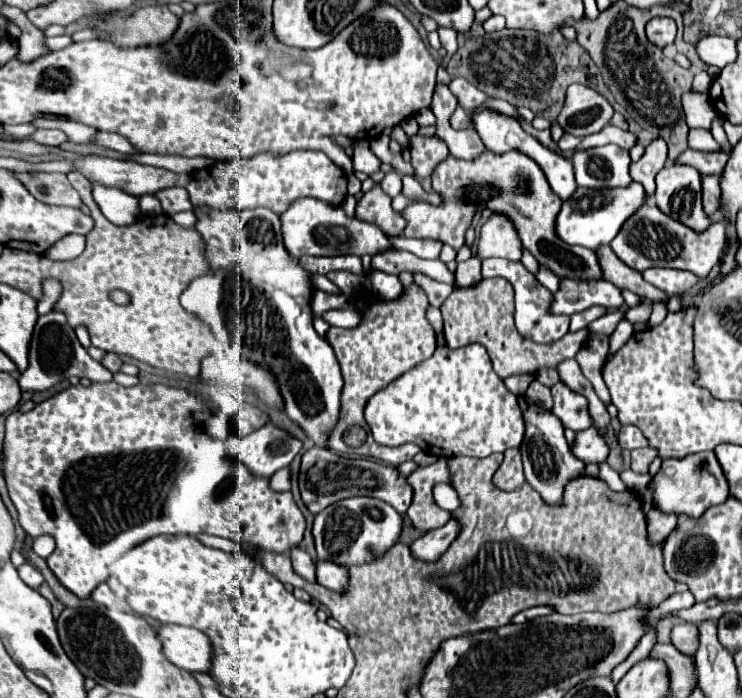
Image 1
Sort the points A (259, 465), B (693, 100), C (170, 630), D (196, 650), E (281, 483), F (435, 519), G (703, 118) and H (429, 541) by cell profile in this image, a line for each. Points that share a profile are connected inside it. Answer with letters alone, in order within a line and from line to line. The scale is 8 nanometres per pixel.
A
B G
C D
E
F
H

